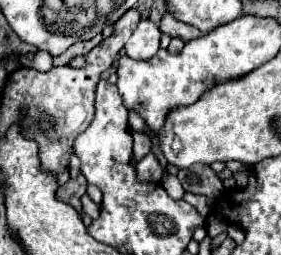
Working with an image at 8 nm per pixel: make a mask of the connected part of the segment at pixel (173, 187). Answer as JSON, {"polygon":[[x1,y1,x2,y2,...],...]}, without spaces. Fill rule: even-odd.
{"polygon":[[170,163,166,165,166,169,168,169,168,175,166,175,160,183,162,183,162,187,166,189,166,193,168,193,172,199,180,199,180,197,184,195,184,189,182,189,178,177,174,175,174,171,178,171,178,169,176,169,176,167,170,167]]}

